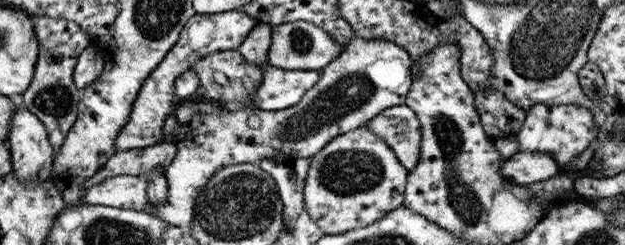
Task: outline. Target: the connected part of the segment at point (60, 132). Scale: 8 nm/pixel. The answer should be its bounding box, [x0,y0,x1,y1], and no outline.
[17,17,93,154]

